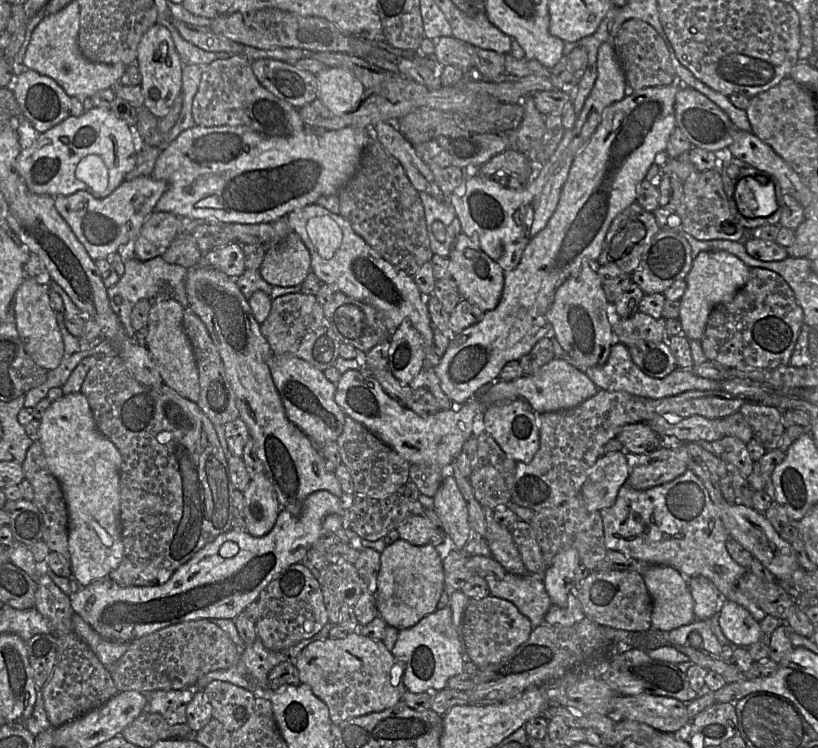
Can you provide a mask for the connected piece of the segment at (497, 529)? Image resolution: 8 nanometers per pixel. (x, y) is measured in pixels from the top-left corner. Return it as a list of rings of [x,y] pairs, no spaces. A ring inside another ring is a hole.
[[[483,507],[483,510],[486,520],[486,534],[483,538],[489,546],[491,556],[509,573],[518,576],[527,574],[511,531],[494,520],[494,509]]]

